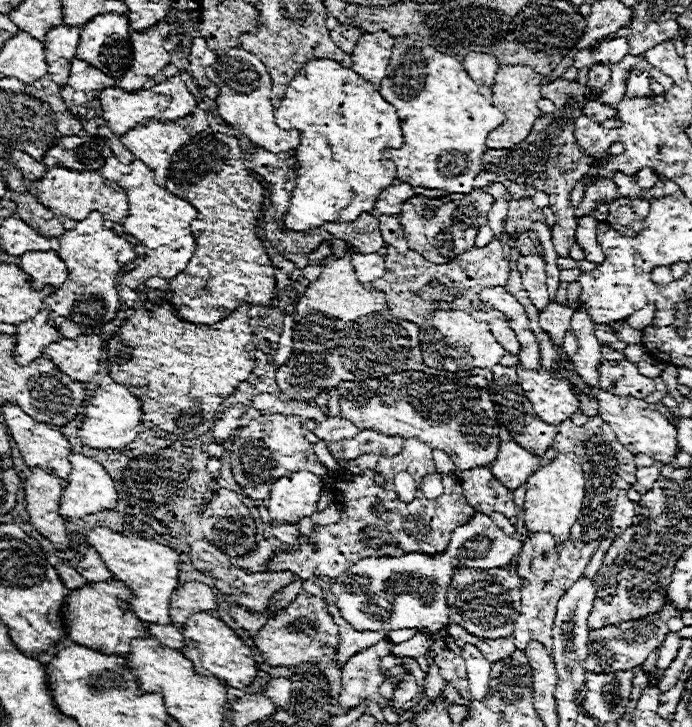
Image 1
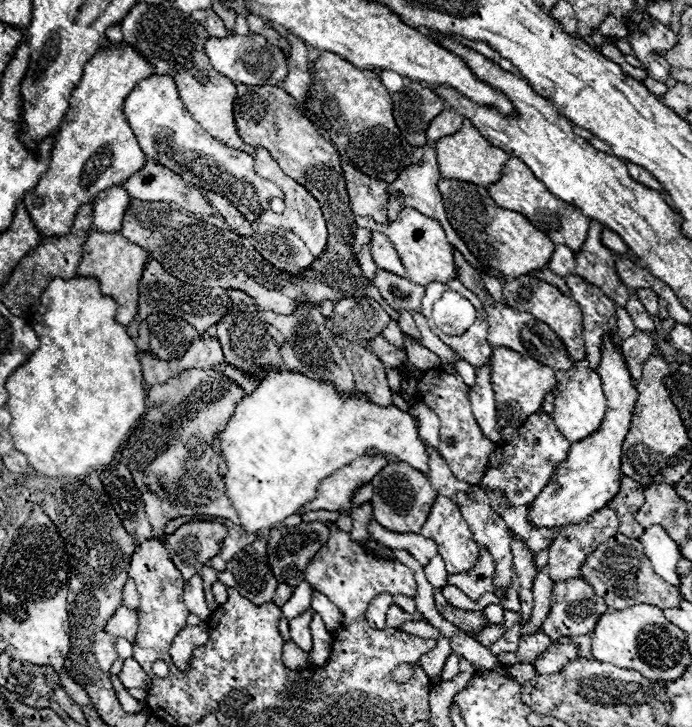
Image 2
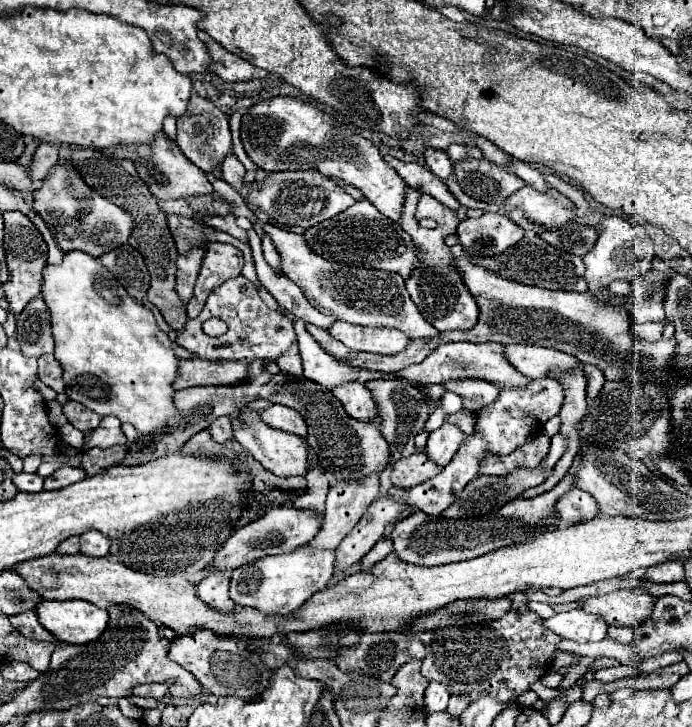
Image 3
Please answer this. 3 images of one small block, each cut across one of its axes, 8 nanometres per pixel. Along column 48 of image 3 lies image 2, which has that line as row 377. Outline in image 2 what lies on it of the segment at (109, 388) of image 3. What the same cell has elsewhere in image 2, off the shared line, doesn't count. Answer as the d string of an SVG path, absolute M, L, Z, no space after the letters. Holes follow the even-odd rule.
M270 370L260 386L236 404L234 414L222 432L222 456L228 462L228 472L224 476L228 488L226 496L234 502L242 530L246 534L256 534L276 526L306 502L314 500L316 488L324 478L334 470L348 466L358 456L366 456L368 448L376 448L380 454L394 454L412 468L428 474L428 456L414 428L414 418L408 412L394 404L372 404L362 392L352 396L340 394L334 384L306 378L294 370Z

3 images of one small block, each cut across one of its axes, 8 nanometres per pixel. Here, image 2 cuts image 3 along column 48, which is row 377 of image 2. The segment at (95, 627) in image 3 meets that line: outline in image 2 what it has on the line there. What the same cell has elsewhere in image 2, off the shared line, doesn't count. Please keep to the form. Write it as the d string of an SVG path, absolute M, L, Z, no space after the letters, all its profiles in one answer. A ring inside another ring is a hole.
M608 336L602 340L602 360L598 366L598 374L602 378L604 396L608 400L606 418L602 420L602 426L598 426L598 430L590 434L590 438L584 438L582 442L574 442L570 446L568 458L558 464L550 482L534 498L534 502L530 504L530 522L534 526L552 528L582 522L582 518L590 516L594 510L604 508L610 498L614 498L614 494L618 494L620 490L622 442L630 428L638 392L634 388L630 370L626 366L626 360L622 358L620 348L616 348L612 338Z

